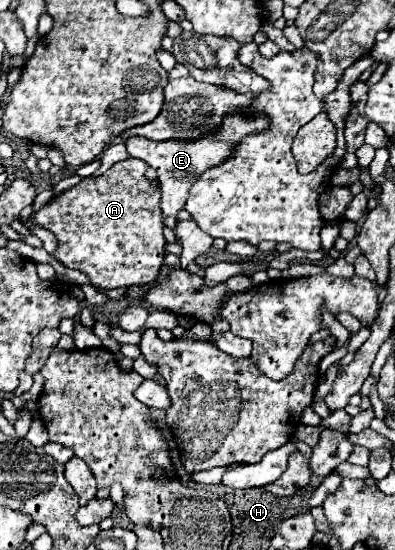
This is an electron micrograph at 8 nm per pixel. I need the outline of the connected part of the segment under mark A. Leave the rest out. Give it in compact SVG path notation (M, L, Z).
M136 158L120 160L106 174L96 178L94 176L82 178L80 184L54 196L50 204L34 212L30 218L58 238L58 250L54 258L58 258L70 268L86 272L90 276L90 282L100 288L134 286L134 284L148 284L156 280L166 254L164 248L166 238L162 234L164 216L160 212L160 186L146 178L146 170L148 164L144 164L142 160Z

